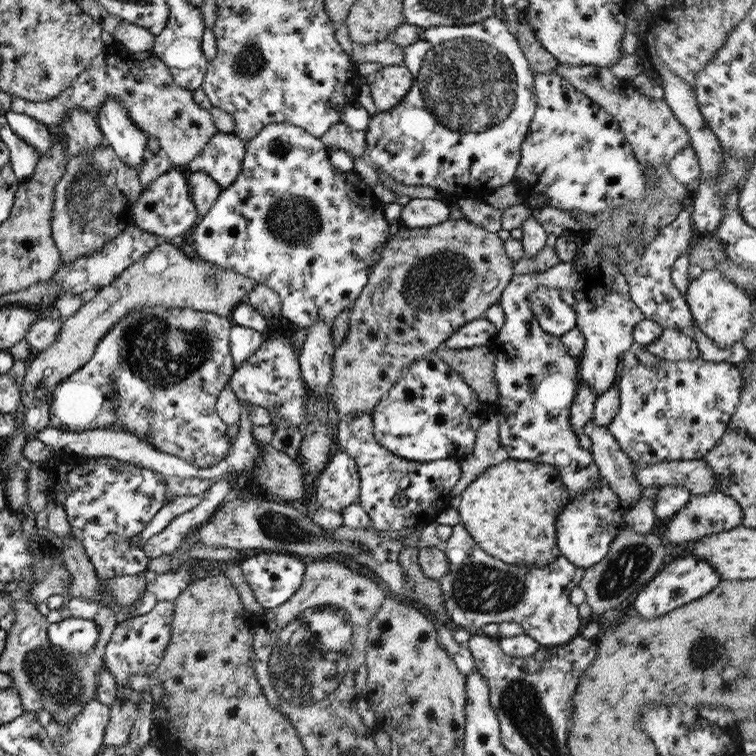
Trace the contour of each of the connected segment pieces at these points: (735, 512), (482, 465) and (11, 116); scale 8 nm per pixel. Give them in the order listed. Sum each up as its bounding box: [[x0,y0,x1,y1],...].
[[663,490,742,551],[452,415,501,496],[4,112,55,155]]

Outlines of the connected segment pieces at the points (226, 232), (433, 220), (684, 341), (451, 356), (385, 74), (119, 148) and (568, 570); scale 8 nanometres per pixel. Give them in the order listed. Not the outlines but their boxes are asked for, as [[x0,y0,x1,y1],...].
[[187,124,390,328],[400,198,452,228],[646,329,700,361],[435,346,500,405],[369,64,412,112],[97,97,148,169],[441,522,585,645]]

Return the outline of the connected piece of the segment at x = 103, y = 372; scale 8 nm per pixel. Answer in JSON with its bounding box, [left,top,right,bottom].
[49,305,235,469]

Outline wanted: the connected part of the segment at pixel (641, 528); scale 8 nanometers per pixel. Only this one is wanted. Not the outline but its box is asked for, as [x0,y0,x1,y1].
[625,486,659,534]

